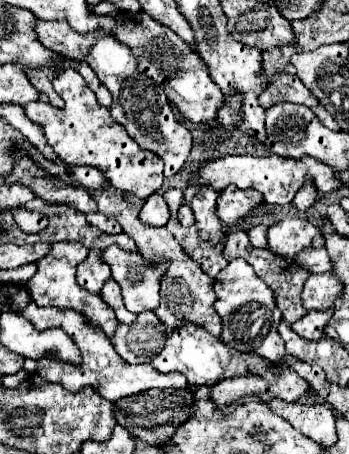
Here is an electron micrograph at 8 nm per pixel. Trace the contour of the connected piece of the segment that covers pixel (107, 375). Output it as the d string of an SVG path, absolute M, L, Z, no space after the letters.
M30 301L22 311L22 317L26 317L38 331L46 331L48 327L58 327L62 329L66 335L72 337L72 341L76 343L76 347L80 349L82 361L78 365L74 363L66 363L54 355L44 355L36 361L36 375L50 381L50 383L60 383L70 391L78 391L80 387L92 385L98 389L98 393L108 399L108 401L118 401L122 397L128 395L136 395L142 391L148 391L152 387L158 389L188 389L190 385L186 383L184 375L180 373L160 373L156 371L150 363L144 365L130 365L124 359L120 359L120 355L116 355L116 349L112 347L110 339L106 337L106 333L94 325L92 321L88 321L84 315L80 315L80 311L72 311L72 309L60 309L60 307L38 307L34 301Z

